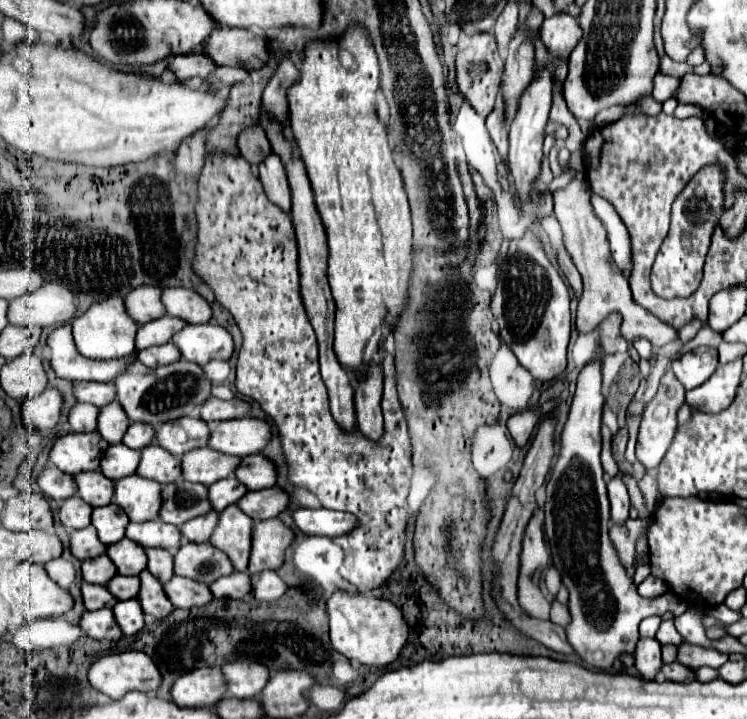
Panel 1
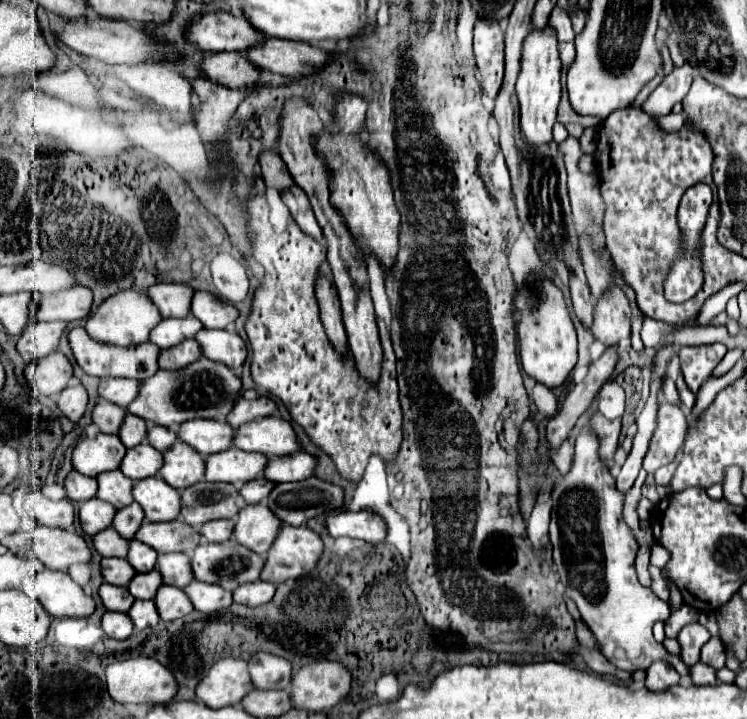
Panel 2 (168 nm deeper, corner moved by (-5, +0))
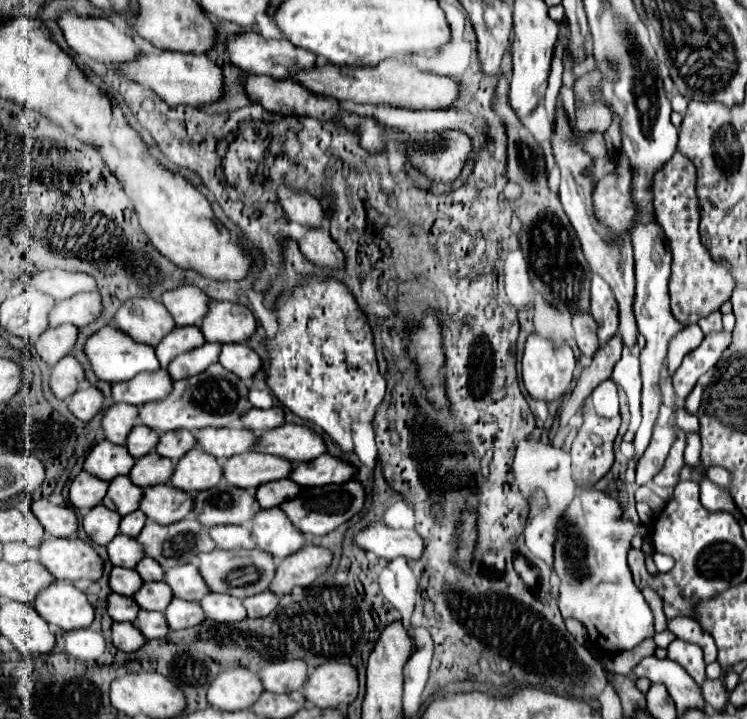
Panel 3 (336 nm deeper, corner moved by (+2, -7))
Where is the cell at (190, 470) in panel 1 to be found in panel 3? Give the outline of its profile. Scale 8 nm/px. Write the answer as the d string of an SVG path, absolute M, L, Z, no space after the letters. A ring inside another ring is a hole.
M248 451L224 461L224 479L234 487L256 491L268 481L284 479L292 473L292 463L278 455Z

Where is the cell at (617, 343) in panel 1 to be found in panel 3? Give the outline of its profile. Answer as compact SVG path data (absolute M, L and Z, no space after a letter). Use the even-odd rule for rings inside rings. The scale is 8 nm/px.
M600 275L592 277L592 305L590 305L590 315L598 323L598 339L600 345L612 339L618 333L618 307L616 299L612 295L612 289Z

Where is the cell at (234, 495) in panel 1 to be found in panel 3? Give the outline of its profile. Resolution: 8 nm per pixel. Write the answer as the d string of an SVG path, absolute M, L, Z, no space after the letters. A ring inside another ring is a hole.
M280 479L280 481L260 485L256 491L256 499L264 509L272 509L272 507L280 507L284 501L300 495L300 491L304 491L304 487L300 487L292 479Z

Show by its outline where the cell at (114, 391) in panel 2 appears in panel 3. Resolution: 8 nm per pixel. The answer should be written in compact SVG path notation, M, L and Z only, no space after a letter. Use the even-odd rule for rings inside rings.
M158 369L154 373L140 373L130 381L112 385L112 399L116 403L132 403L132 405L144 405L148 401L164 399L172 391L172 377L166 369Z

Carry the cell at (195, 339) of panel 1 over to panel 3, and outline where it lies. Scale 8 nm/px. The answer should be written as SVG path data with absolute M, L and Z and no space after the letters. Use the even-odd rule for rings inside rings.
M246 343L222 345L220 363L240 379L252 379L262 367L262 359Z

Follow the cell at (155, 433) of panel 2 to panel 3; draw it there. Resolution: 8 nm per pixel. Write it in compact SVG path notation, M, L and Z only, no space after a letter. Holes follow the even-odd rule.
M176 429L176 431L170 431L170 433L164 433L160 437L160 443L156 447L156 451L162 455L162 457L168 457L168 459L174 459L180 461L190 449L194 449L198 445L196 437L192 431L188 429Z

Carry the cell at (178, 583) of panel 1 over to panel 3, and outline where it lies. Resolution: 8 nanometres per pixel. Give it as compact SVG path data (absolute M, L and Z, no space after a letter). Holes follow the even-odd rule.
M210 593L202 601L204 613L208 619L218 623L236 623L246 619L246 609L240 599L224 593Z

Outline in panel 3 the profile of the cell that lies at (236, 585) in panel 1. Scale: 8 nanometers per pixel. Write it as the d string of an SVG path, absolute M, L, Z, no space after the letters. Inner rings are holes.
M264 591L260 595L252 595L244 599L244 607L248 611L248 617L266 617L274 611L274 607L280 603L280 597L272 591Z

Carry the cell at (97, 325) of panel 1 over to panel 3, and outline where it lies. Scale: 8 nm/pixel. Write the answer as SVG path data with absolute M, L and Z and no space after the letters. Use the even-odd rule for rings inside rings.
M130 299L118 309L114 325L132 335L132 339L156 347L156 343L176 327L176 321L160 301Z

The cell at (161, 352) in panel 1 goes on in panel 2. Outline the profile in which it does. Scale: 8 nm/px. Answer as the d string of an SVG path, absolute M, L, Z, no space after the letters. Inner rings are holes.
M183 340L177 346L159 352L159 368L185 368L197 358L201 358L199 344L195 344L195 340Z

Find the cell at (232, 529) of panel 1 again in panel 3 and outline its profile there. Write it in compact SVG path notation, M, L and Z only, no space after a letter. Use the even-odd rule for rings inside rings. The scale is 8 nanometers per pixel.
M280 507L260 511L252 521L252 533L258 549L268 551L278 559L284 559L306 545L304 535L292 525Z

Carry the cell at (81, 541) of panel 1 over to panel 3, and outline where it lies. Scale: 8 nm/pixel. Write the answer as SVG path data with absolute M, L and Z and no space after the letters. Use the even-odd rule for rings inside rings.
M116 535L108 545L108 555L114 565L130 567L134 569L144 559L144 547L138 543L138 539L128 535Z

